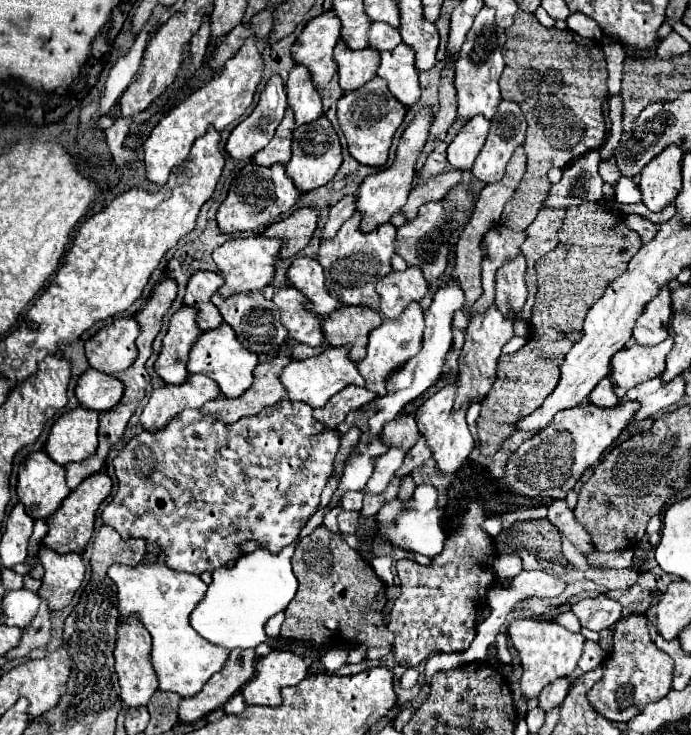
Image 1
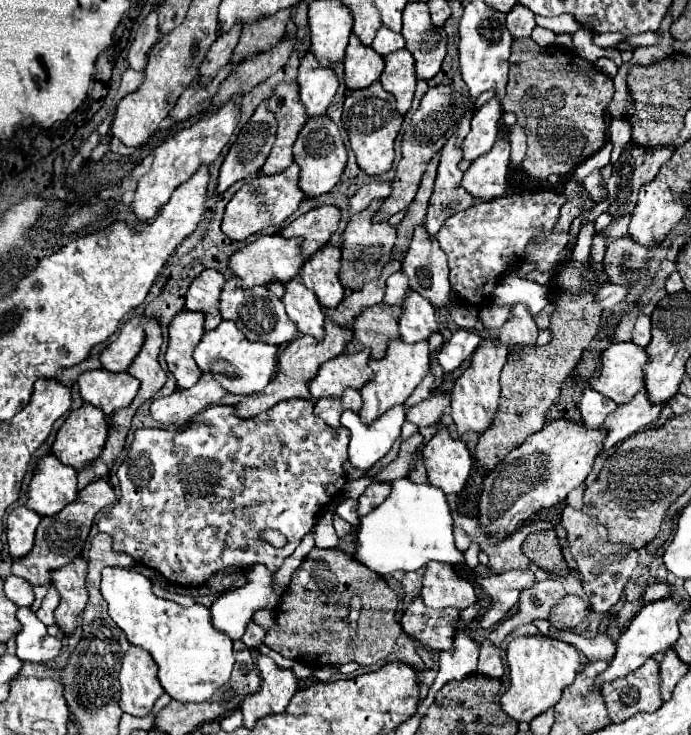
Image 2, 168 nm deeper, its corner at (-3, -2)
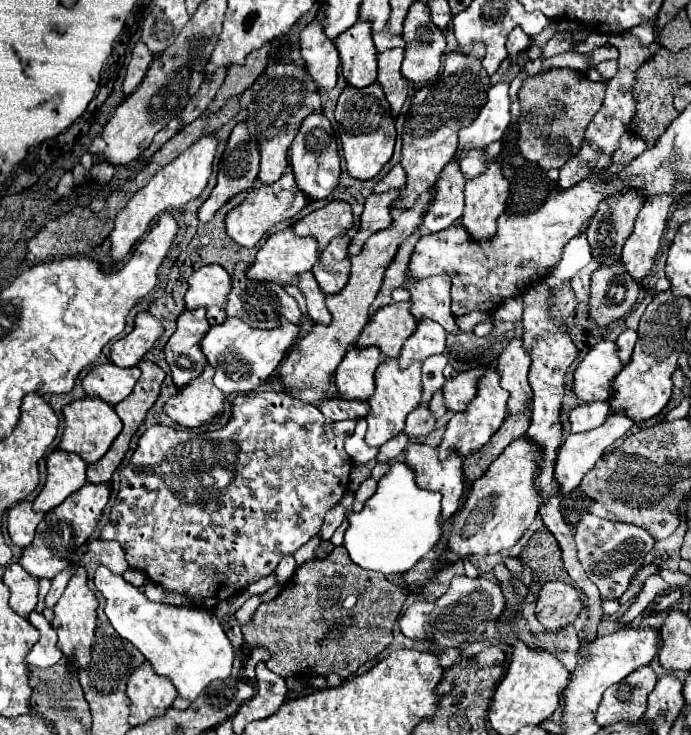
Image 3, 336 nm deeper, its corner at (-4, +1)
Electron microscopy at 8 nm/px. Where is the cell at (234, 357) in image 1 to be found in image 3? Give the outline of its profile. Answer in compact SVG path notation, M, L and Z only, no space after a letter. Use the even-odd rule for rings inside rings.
M228 318L224 324L212 326L202 340L202 350L208 358L208 364L214 366L216 370L214 384L224 394L248 394L258 390L272 376L272 372L282 362L286 352L294 346L298 334L300 326L290 324L288 320L284 320L274 330L252 328L250 324L238 318Z

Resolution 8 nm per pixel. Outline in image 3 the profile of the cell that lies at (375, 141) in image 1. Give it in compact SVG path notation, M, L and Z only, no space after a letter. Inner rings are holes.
M378 82L362 90L346 86L336 104L336 122L338 122L338 134L348 174L356 180L374 178L382 170L382 166L392 158L394 140L396 140L394 118L390 114L390 104L384 98L382 86Z

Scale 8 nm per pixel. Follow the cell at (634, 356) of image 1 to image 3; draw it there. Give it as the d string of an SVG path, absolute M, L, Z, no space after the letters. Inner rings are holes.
M602 340L594 348L590 348L590 352L576 366L570 388L582 402L608 402L610 384L620 370L622 362L618 360L614 342Z

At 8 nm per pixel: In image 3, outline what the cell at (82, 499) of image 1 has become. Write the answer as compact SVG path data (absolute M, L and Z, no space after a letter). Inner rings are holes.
M88 482L78 492L70 494L60 506L50 510L46 514L46 518L38 524L32 544L24 550L24 554L20 558L20 564L24 566L24 570L36 578L54 578L66 566L78 562L86 540L96 530L96 524L102 516L104 506L108 504L108 498L110 498L110 490L106 484Z

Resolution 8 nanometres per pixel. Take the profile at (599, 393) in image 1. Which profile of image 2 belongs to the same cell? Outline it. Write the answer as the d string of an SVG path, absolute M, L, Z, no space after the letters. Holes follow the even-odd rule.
M587 387L583 391L583 397L579 399L579 409L581 409L581 417L583 423L587 427L601 427L601 423L605 421L605 417L615 411L617 403L613 403L609 397L601 395L599 391L591 391L591 387Z

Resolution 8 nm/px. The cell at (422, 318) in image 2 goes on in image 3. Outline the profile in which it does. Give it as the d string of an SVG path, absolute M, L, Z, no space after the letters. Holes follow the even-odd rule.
M424 318L418 322L414 336L410 336L404 344L402 354L398 356L398 364L408 368L414 362L424 362L428 356L442 354L446 348L446 332L440 324Z

